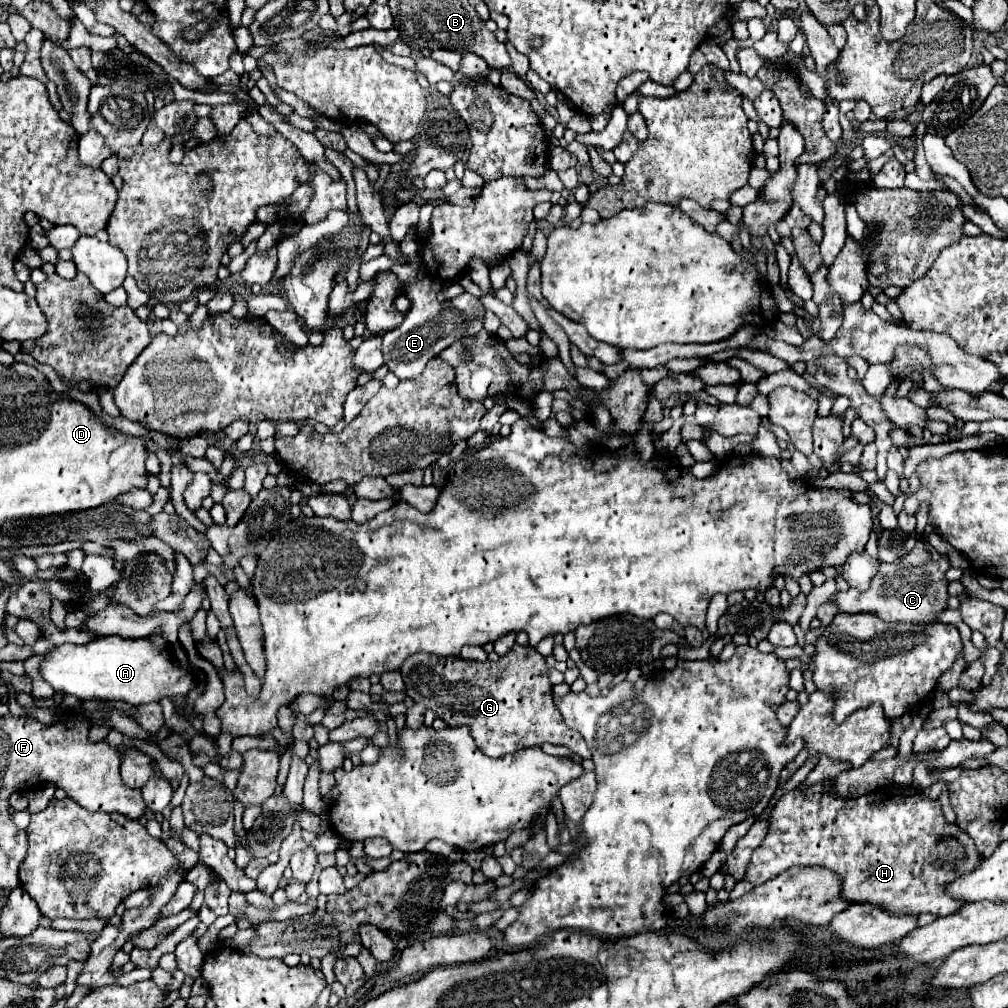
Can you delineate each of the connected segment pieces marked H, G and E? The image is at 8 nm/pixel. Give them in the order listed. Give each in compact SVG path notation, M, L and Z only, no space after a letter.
M819 780L815 782L813 786L807 788L807 792L799 792L799 790L791 790L791 792L785 792L779 802L775 804L773 808L773 814L771 814L771 826L769 826L769 832L765 836L765 840L761 842L759 848L753 850L753 856L751 856L751 862L747 866L747 872L745 872L745 880L751 882L753 886L761 886L765 884L767 880L779 876L781 872L785 872L787 868L793 868L793 866L823 866L823 868L829 868L833 872L837 872L841 878L843 878L843 896L851 902L861 902L861 904L877 904L877 906L883 906L887 910L891 910L891 914L921 914L921 912L931 912L935 916L947 916L947 914L955 914L957 910L963 908L963 900L957 900L953 898L951 894L945 892L945 886L949 882L953 882L955 878L959 878L961 874L965 872L971 872L979 866L979 862L983 860L983 856L977 852L975 848L975 842L961 830L957 828L957 824L951 824L945 820L943 812L941 812L941 802L939 800L929 800L917 786L891 786L891 788L883 788L879 792L869 792L865 796L859 796L859 798L839 798L833 794L833 784L835 780Z
M515 644L511 652L507 656L501 656L497 662L491 662L491 660L473 662L473 660L463 660L459 656L441 658L437 654L417 652L403 662L401 674L403 674L405 690L415 702L423 702L427 708L435 710L435 714L443 718L447 726L451 728L469 726L471 736L475 738L481 752L487 756L497 758L497 756L505 756L527 746L541 746L543 742L551 742L551 744L563 744L571 748L581 758L591 758L591 752L583 736L567 728L567 724L563 724L563 718L559 716L559 710L553 704L553 686L547 676L545 658L531 646Z
M429 276L421 278L415 284L407 284L403 290L405 290L405 296L413 302L413 306L405 314L405 320L401 326L383 334L385 364L401 380L419 376L425 364L455 340L475 336L483 328L483 318L485 318L485 308L481 306L479 298L469 292L449 302L439 302L435 298L435 280Z

